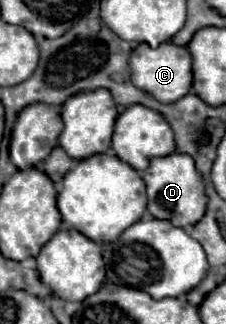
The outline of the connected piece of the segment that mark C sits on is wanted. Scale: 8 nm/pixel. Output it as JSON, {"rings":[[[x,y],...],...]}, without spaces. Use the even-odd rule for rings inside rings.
{"rings":[[[141,43],[133,49],[129,57],[131,67],[131,81],[135,87],[151,93],[161,103],[175,103],[191,89],[191,55],[187,47],[177,47],[173,43],[161,43],[157,49],[151,49],[147,43]]]}

